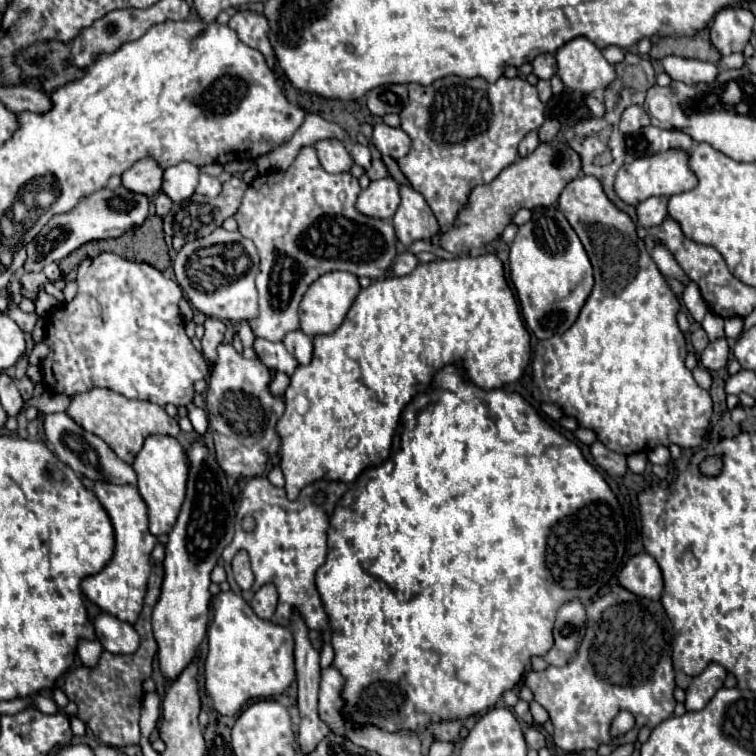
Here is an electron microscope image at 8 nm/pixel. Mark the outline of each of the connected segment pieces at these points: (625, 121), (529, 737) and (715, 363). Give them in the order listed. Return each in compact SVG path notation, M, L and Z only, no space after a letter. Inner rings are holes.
M632 105L624 111L622 119L620 119L620 131L622 133L634 133L642 127L646 127L650 123L650 117L646 115L646 111L638 105Z
M526 727L524 729L524 739L526 739L528 747L532 747L532 749L540 749L540 747L546 745L544 735L542 735L542 731L538 727Z
M716 339L700 353L700 365L706 367L708 371L718 371L726 365L728 355L730 355L728 341L726 339Z

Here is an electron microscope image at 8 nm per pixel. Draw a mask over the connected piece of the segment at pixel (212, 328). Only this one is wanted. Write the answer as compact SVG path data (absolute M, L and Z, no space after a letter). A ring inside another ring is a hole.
M208 317L204 321L204 327L206 327L206 333L202 337L202 353L204 353L206 361L210 365L214 365L216 359L218 359L216 349L222 343L222 337L224 337L224 329L226 327L224 327L224 323L220 319L212 319L212 317Z

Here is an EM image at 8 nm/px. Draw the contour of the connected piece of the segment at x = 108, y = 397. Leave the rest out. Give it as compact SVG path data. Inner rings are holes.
M90 389L86 393L78 393L72 397L72 403L68 407L68 415L84 427L88 433L98 435L106 441L106 445L126 463L132 463L138 451L142 449L142 443L150 435L170 435L178 437L180 427L174 417L168 417L166 411L150 401L132 401L126 399L110 389Z

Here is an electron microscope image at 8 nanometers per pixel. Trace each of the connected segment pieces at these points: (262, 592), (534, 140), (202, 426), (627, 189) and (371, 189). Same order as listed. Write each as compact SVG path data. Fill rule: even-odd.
M264 585L256 591L254 599L250 601L250 607L254 609L254 613L260 617L260 619L270 619L276 611L276 605L278 605L278 591L274 585Z
M532 131L532 133L528 133L522 141L520 141L520 145L518 145L518 155L520 157L526 157L526 155L530 155L536 147L538 147L538 135L536 135L536 131Z
M192 402L187 405L188 417L192 423L194 432L203 437L208 427L208 416L205 409L197 407Z
M670 149L666 153L658 153L654 157L640 157L630 165L622 165L614 181L614 191L626 205L638 205L648 197L660 197L660 195L672 197L684 193L688 189L694 189L696 183L698 181L688 167L688 153Z
M388 175L372 181L358 197L356 209L368 217L392 219L400 205L400 185Z

